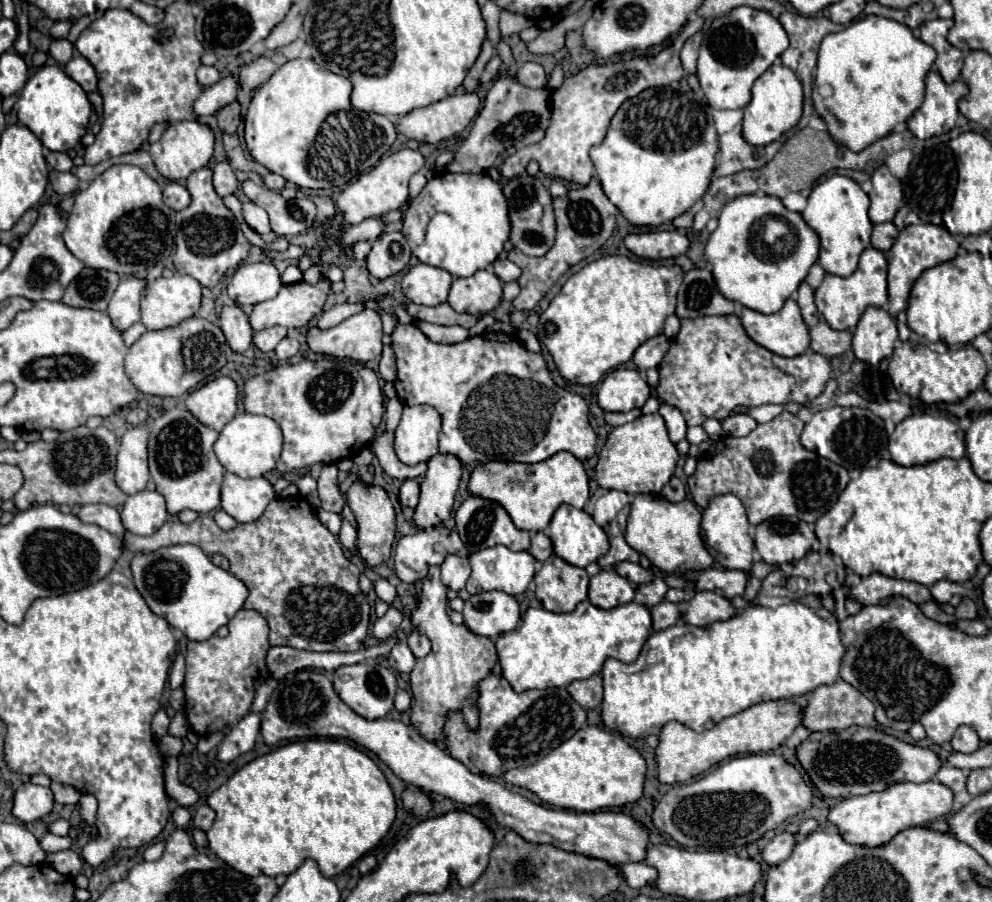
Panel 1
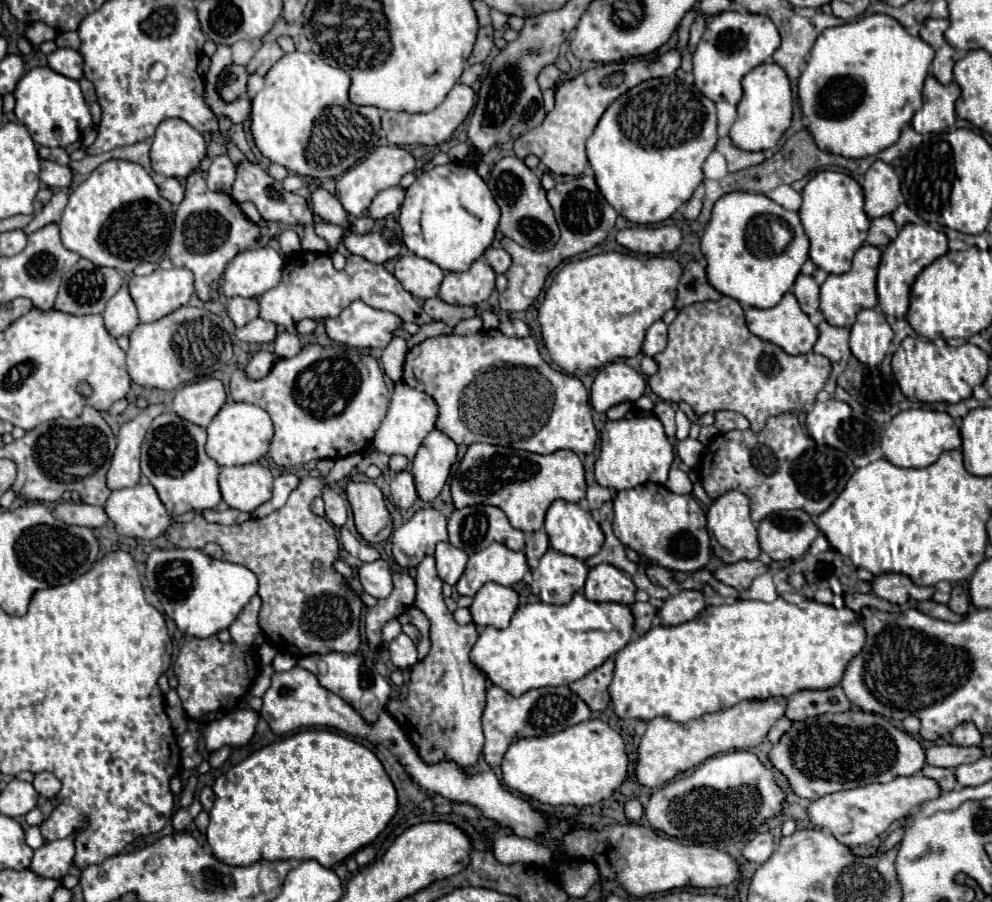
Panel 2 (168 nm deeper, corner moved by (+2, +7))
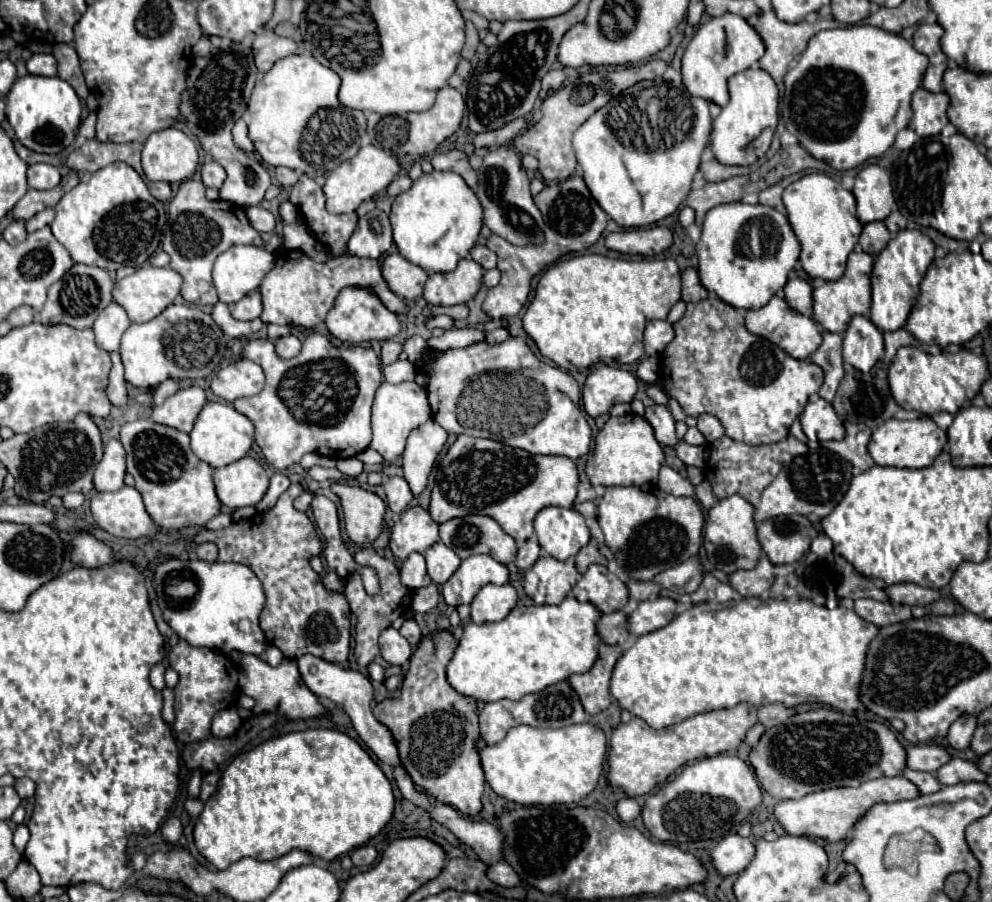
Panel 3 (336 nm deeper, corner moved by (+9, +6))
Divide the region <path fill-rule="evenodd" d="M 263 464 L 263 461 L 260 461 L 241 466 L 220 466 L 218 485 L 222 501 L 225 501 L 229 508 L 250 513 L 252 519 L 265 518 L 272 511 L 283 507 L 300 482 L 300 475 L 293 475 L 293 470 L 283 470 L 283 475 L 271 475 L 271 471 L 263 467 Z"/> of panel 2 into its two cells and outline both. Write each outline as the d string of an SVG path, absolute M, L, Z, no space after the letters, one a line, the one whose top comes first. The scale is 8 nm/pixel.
M260 461L241 466L220 466L218 485L222 501L225 501L229 508L251 514L271 499L275 473L271 475L271 471L263 467L263 464L263 461Z
M283 470L283 475L275 475L272 489L272 497L267 503L251 512L252 519L265 518L272 511L280 509L287 502L290 493L294 491L300 482L300 475L293 475L293 470Z

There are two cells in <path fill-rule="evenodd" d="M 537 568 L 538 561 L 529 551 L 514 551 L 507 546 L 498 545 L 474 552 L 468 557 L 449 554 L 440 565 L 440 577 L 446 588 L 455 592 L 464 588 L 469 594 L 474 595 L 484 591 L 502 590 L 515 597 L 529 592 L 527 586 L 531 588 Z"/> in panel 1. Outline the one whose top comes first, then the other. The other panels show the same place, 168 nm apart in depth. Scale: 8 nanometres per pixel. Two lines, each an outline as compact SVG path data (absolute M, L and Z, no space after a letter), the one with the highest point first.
M502 545L474 552L468 555L468 560L472 572L464 589L471 595L491 590L502 590L513 597L522 593L527 594L527 586L531 588L538 568L538 561L529 551L514 551Z
M455 554L446 556L445 561L440 565L441 582L447 589L450 588L455 592L459 592L466 587L471 572L468 557Z

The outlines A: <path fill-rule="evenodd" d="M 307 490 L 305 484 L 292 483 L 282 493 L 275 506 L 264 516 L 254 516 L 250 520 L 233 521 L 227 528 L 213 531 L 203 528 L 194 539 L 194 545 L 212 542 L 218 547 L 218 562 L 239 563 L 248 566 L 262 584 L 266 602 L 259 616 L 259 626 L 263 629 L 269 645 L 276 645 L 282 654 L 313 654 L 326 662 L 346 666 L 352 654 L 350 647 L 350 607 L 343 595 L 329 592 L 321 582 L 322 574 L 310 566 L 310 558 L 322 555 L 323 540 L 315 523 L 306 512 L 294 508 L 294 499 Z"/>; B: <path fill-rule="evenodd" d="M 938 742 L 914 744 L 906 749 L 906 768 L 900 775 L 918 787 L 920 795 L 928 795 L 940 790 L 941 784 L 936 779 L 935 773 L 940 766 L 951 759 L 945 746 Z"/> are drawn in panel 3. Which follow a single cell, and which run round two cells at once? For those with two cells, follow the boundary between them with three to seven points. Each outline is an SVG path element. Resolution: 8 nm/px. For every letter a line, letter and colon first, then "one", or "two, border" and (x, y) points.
A: one
B: two, border (906, 767), (920, 770), (934, 773)

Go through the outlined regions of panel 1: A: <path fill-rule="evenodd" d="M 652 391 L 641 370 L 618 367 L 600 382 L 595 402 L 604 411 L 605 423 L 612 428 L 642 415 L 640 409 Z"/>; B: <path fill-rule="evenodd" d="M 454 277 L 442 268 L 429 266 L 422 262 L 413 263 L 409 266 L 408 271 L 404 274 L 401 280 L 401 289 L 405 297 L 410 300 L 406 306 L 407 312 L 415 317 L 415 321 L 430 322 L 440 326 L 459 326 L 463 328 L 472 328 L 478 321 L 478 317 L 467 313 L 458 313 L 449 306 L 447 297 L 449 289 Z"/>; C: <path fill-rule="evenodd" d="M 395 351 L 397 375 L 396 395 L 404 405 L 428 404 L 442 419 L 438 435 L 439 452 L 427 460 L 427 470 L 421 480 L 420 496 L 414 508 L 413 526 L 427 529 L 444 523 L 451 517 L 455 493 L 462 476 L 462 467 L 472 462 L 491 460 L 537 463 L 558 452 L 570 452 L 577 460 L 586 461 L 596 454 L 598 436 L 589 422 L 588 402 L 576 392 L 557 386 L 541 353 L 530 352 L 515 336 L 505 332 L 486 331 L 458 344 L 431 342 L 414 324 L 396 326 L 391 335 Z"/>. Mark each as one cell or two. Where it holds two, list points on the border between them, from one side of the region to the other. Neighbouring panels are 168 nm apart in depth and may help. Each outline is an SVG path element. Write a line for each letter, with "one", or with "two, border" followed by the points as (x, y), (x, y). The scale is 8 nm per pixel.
A: two, border (639, 409), (633, 408), (624, 412), (606, 411), (604, 413)
B: two, border (410, 302), (432, 306), (443, 301), (445, 302)
C: two, border (439, 452), (454, 453), (463, 465)

